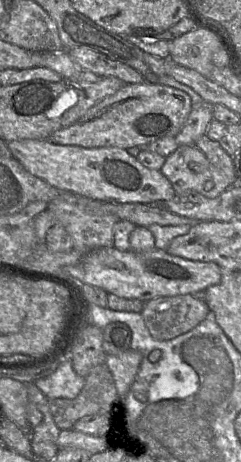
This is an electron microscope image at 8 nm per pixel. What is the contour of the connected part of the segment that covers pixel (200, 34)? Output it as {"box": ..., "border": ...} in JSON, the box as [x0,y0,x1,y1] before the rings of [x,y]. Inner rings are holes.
{"box":[169,27,221,78],"border":[[[196,27],[169,42],[169,59],[210,78],[214,68],[212,55],[221,47],[220,39],[212,31]]]}

